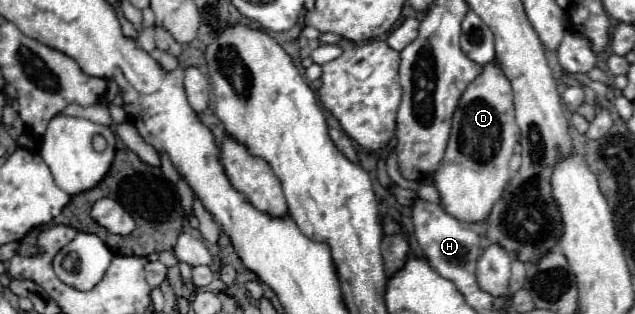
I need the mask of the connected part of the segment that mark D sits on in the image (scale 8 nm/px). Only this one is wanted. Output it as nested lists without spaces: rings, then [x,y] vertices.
[[[486,64],[482,74],[468,84],[468,88],[460,98],[460,104],[452,118],[452,132],[446,154],[438,164],[438,170],[434,172],[434,186],[438,188],[442,208],[460,222],[482,226],[484,220],[488,220],[488,212],[492,212],[492,206],[496,204],[496,200],[500,200],[504,188],[508,186],[510,180],[508,162],[514,156],[514,146],[518,144],[518,140],[520,140],[520,128],[514,120],[510,82],[496,64]]]

